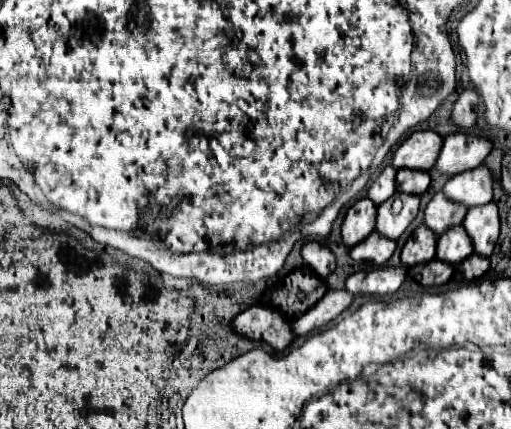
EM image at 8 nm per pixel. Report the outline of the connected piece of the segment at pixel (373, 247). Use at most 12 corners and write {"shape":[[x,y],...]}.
{"shape":[[379,233],[351,249],[357,263],[383,267],[395,251],[395,241]]}

